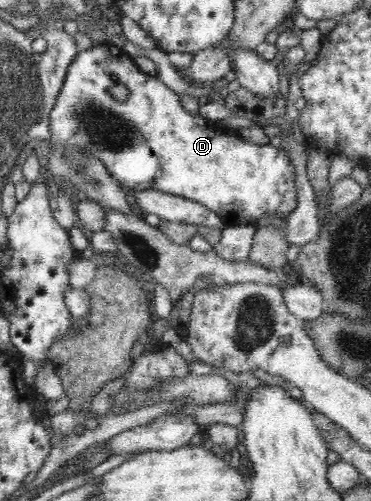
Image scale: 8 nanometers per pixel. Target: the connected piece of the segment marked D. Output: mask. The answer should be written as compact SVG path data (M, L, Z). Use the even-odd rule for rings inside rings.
M111 43L102 44L98 47L92 47L77 53L68 73L66 73L66 79L64 81L64 87L62 87L61 95L58 97L57 107L50 113L50 130L52 130L52 137L50 137L49 143L64 142L64 144L80 144L84 152L88 152L90 156L98 156L112 176L120 182L127 190L140 191L142 189L152 189L164 193L178 194L179 196L190 198L192 201L197 201L206 206L216 213L216 215L223 221L226 226L234 225L255 225L258 219L262 217L270 217L270 219L288 219L290 213L298 207L298 188L296 188L296 170L294 170L294 164L288 159L286 152L280 147L273 147L271 144L258 145L258 143L252 143L242 138L237 132L217 125L216 123L210 123L206 118L198 114L196 117L186 112L186 109L181 105L181 97L178 93L174 93L168 85L165 85L158 76L150 76L145 72L142 72L138 68L134 60L118 46ZM114 85L126 85L130 91L130 96L126 101L118 102L114 99L111 93L111 89Z

